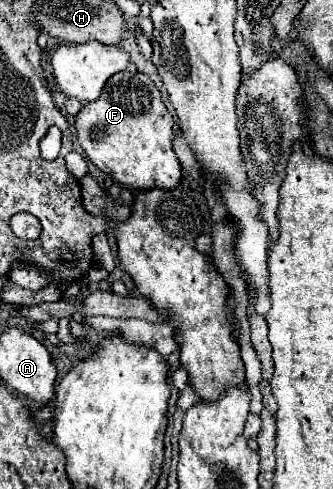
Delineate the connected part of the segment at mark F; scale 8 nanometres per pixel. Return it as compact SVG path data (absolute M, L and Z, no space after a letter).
M116 72L106 82L102 96L80 108L76 116L78 142L86 156L114 182L130 190L170 190L180 178L180 162L172 150L174 118L166 110L160 90L142 72Z

